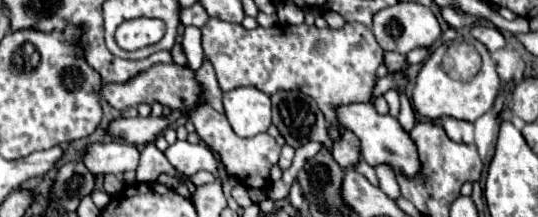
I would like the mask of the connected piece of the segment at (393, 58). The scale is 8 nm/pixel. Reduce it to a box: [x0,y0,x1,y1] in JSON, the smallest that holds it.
[384,51,408,73]

